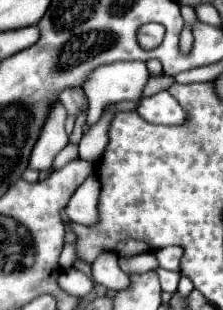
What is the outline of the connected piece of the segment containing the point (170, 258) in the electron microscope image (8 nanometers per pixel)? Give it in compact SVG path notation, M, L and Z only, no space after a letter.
M167 246L167 248L155 250L153 254L157 256L161 268L169 268L169 270L179 272L179 260L181 260L181 254L183 254L183 250L179 246Z

